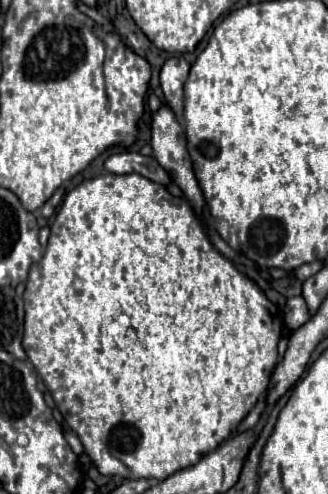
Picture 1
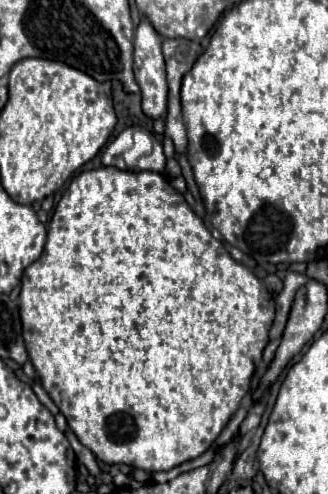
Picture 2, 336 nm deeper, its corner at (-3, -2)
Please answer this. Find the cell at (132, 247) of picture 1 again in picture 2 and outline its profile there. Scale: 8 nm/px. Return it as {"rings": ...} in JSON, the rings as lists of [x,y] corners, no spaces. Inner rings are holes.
{"rings":[[[99,168],[77,174],[59,200],[49,220],[43,254],[23,272],[19,312],[23,322],[23,340],[35,372],[51,400],[67,418],[67,424],[79,442],[105,464],[127,464],[145,472],[161,472],[207,452],[239,408],[241,400],[251,392],[253,374],[269,342],[269,330],[275,318],[275,302],[267,286],[253,274],[253,270],[241,262],[235,262],[225,246],[211,236],[203,220],[191,210],[183,194],[171,186],[167,176],[159,172]]]}

